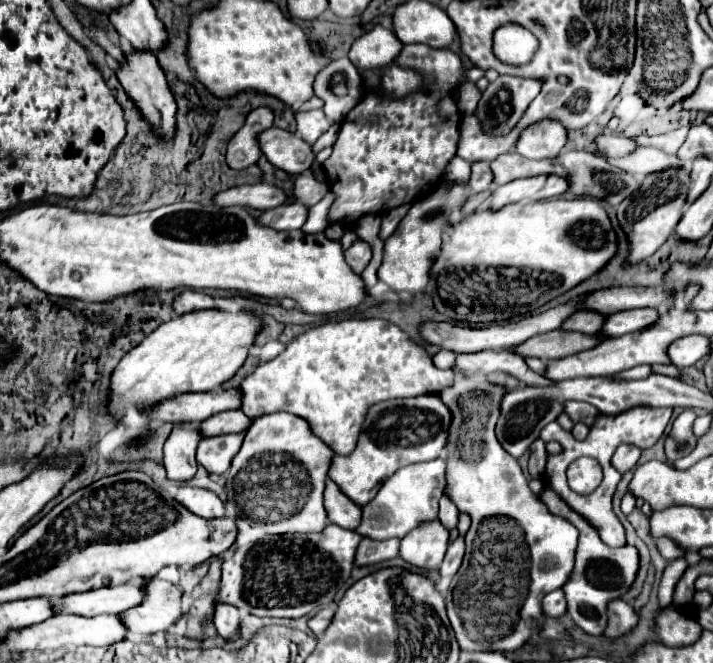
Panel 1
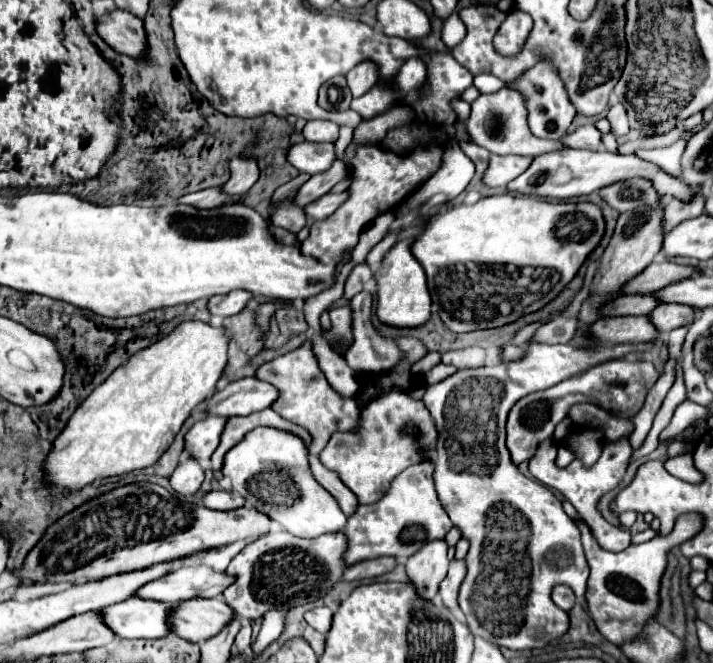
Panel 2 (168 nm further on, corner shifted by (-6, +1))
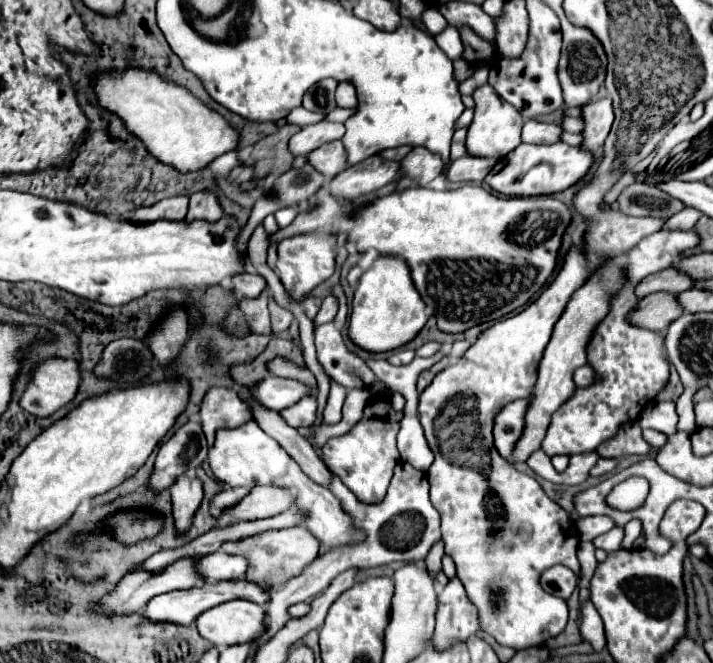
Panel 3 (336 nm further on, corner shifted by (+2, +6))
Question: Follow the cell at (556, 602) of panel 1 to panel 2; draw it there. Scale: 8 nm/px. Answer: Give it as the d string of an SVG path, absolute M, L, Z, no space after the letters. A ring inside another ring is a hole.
M556 585L556 587L552 589L552 601L554 601L560 609L570 611L570 609L574 607L574 603L576 603L576 595L574 595L574 591L572 591L568 585Z

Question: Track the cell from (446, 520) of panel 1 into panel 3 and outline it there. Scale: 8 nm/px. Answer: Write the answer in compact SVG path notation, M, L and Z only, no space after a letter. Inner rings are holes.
M439 540L433 545L424 560L425 567L433 578L435 578L442 569L442 558L444 555L444 543L442 540Z

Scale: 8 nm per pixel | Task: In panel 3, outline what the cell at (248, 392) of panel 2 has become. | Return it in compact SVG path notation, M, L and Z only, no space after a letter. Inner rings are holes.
M266 376L264 380L260 380L248 390L252 392L256 402L276 412L292 406L294 402L298 402L298 398L308 394L308 388L304 384L286 378L276 378L276 376Z

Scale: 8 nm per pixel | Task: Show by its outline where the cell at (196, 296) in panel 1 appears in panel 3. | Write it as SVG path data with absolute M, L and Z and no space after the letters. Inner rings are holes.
M240 274L232 278L232 292L244 298L258 298L264 286L266 286L266 280L260 274Z

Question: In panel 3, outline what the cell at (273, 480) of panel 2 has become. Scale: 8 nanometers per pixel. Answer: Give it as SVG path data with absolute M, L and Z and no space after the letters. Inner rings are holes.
M246 422L234 430L218 430L216 442L208 452L208 462L214 476L230 486L278 486L290 490L294 496L292 508L304 514L302 524L316 536L324 546L340 546L358 542L362 534L352 528L350 518L342 512L338 498L324 486L312 482L308 476L302 474L296 460L274 440L270 438L256 422Z

